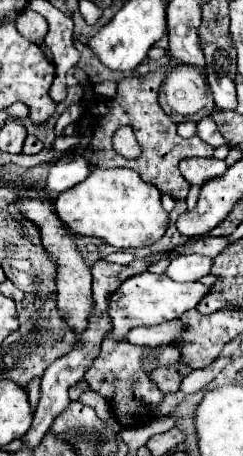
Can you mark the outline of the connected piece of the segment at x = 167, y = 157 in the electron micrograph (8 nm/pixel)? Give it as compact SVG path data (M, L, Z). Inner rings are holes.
M178 61L168 63L166 67L144 75L142 79L124 79L118 83L118 95L114 99L96 99L82 115L82 119L78 119L78 133L80 133L80 143L70 149L72 153L84 155L90 163L92 169L96 167L130 167L136 169L140 173L140 177L146 183L152 183L160 189L160 193L170 193L176 201L186 199L188 195L188 183L186 179L180 175L178 171L178 163L184 157L212 157L212 147L204 145L204 141L200 141L200 137L190 137L190 139L182 139L176 133L176 123L162 111L160 103L158 103L158 91L162 85L162 79L166 75L166 71L170 71L172 67L176 67ZM130 125L134 129L134 135L140 143L140 157L138 159L126 159L122 155L118 155L112 149L112 135L124 127Z

